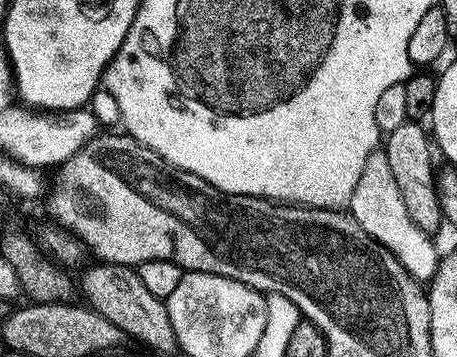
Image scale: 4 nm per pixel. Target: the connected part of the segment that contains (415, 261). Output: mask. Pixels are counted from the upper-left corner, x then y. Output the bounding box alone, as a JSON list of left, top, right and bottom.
[349,150,440,285]

